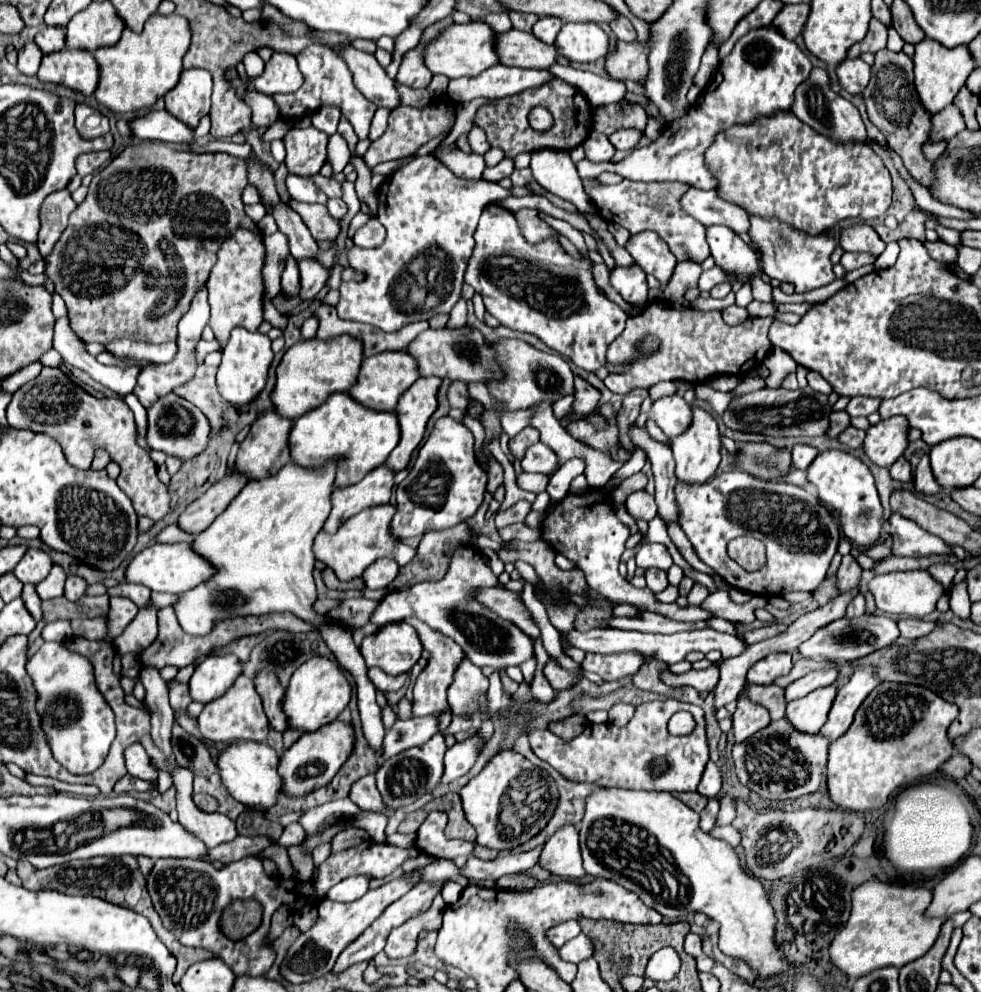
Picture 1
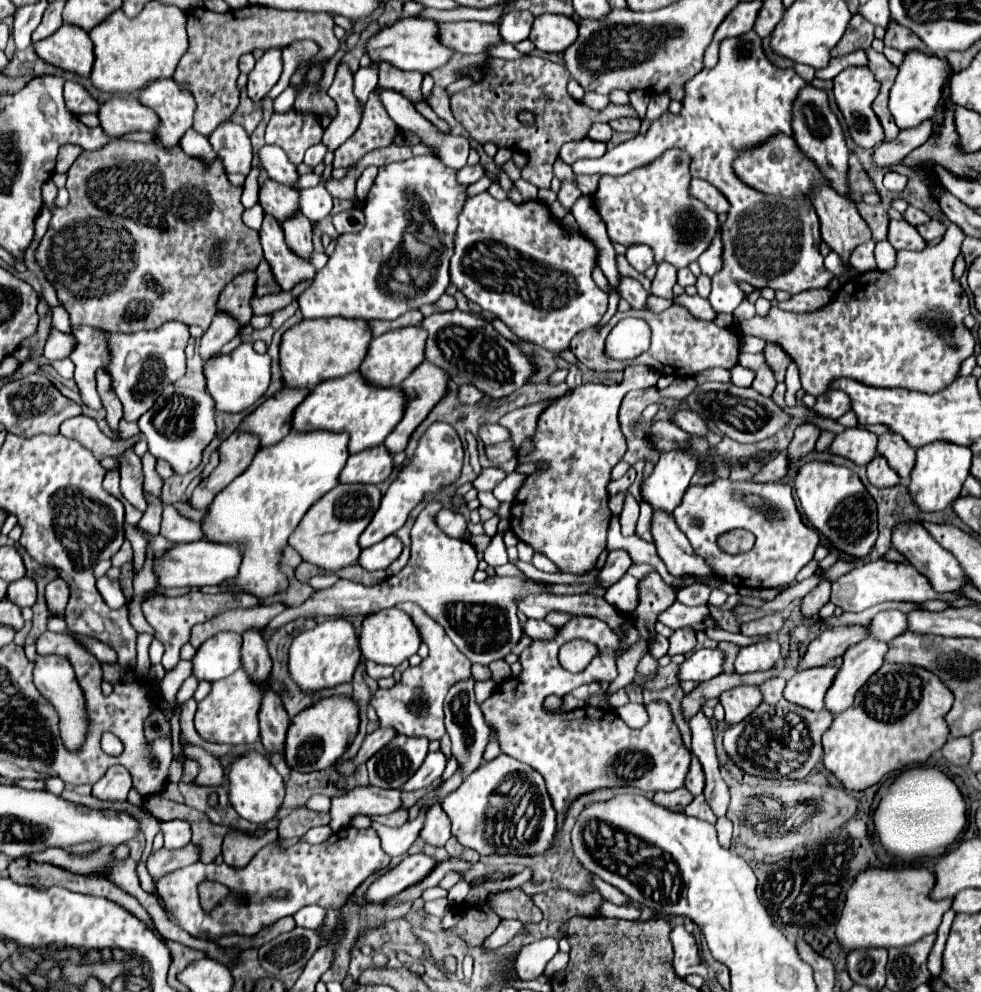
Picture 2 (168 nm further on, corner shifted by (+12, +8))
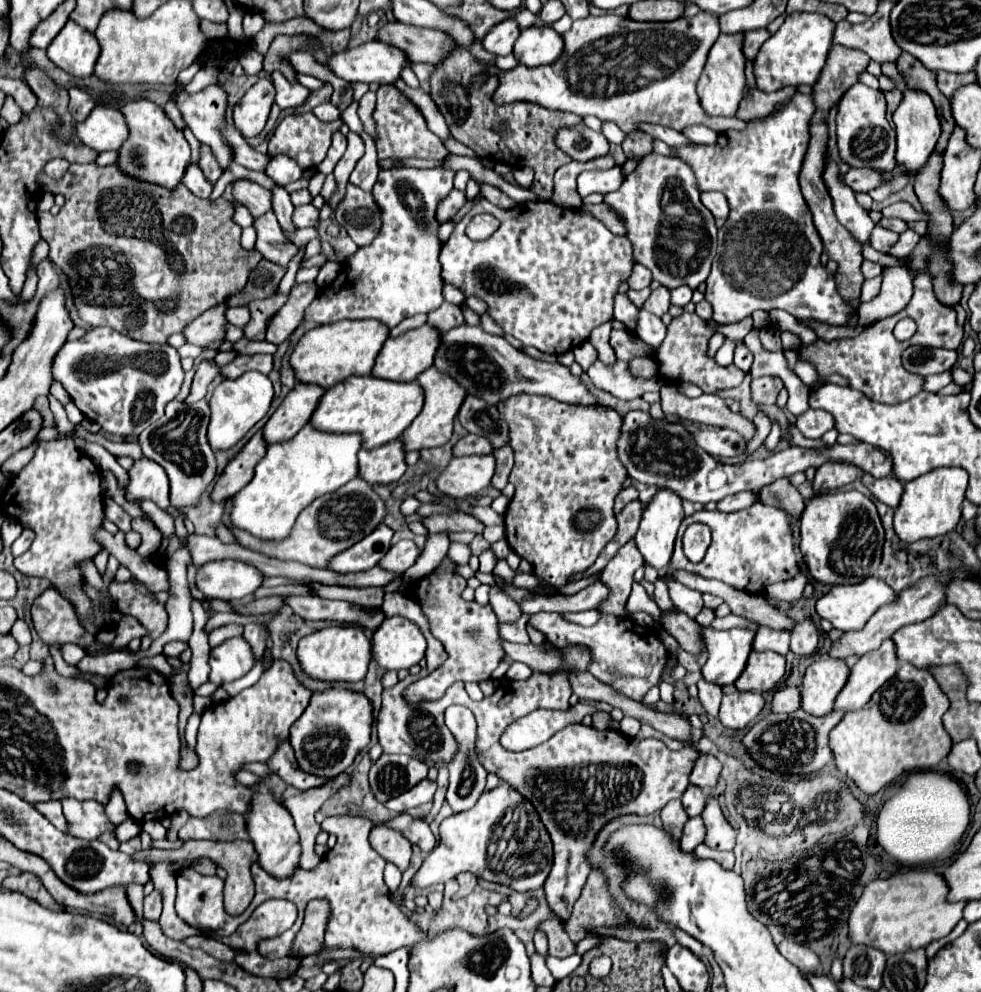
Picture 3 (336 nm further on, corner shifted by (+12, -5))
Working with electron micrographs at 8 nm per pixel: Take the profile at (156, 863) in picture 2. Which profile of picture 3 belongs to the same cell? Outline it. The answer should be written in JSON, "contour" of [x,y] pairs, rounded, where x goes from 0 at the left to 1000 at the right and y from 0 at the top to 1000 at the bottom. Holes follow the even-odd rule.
{"contour":[[[155,897],[149,905],[147,905],[147,925],[151,927],[161,927],[163,925],[163,917],[165,917],[165,905],[161,897]]]}

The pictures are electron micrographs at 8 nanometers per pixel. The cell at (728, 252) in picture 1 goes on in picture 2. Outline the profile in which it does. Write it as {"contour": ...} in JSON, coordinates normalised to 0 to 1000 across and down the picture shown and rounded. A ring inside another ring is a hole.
{"contour":[[[734,235],[730,237],[730,243],[726,243],[724,251],[714,257],[712,267],[714,267],[715,275],[722,279],[726,279],[728,275],[734,273]]]}

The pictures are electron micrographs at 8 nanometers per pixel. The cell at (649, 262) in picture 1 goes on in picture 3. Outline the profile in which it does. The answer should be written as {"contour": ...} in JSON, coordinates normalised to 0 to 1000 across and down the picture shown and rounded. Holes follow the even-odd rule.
{"contour":[[[646,266],[644,276],[642,276],[642,280],[640,280],[640,288],[646,290],[646,292],[654,292],[654,290],[659,290],[659,288],[663,286],[663,282],[665,282],[663,272],[661,272],[659,268]]]}

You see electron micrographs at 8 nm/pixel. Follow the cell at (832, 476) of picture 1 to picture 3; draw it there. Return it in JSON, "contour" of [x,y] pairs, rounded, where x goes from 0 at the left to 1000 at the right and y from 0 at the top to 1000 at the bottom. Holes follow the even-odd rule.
{"contour":[[[873,494],[830,498],[815,520],[815,542],[815,554],[830,587],[875,589],[893,581],[899,563],[901,532],[891,506],[881,498]]]}

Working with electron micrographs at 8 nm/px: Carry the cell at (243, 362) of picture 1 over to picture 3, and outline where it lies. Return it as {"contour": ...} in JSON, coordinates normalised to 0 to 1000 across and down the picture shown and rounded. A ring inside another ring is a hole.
{"contour":[[[293,346],[282,349],[282,355],[278,358],[278,373],[274,377],[274,381],[265,375],[249,375],[241,383],[228,383],[226,379],[222,378],[214,386],[209,403],[211,405],[214,403],[214,413],[216,413],[214,429],[212,429],[212,444],[218,454],[230,454],[230,452],[239,450],[263,423],[267,423],[271,419],[277,401],[283,401],[286,396],[284,373],[293,350]],[[227,383],[228,385],[226,385]],[[277,387],[279,393],[277,393]],[[219,391],[220,393],[218,393]]]}

